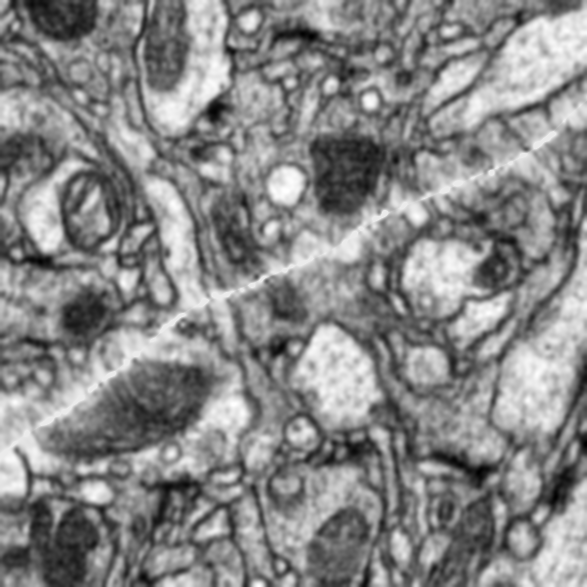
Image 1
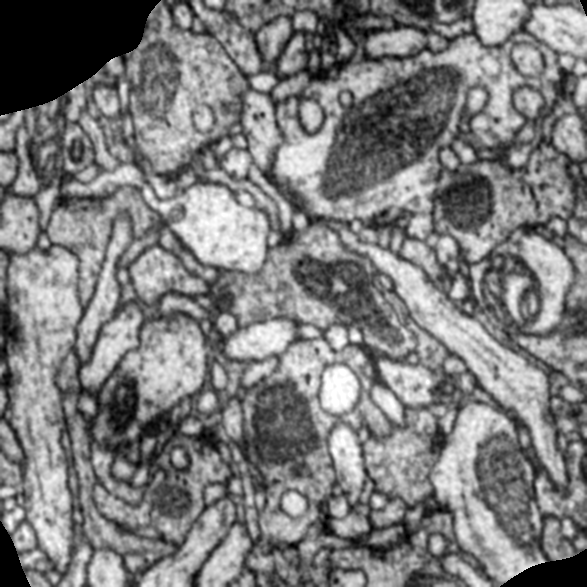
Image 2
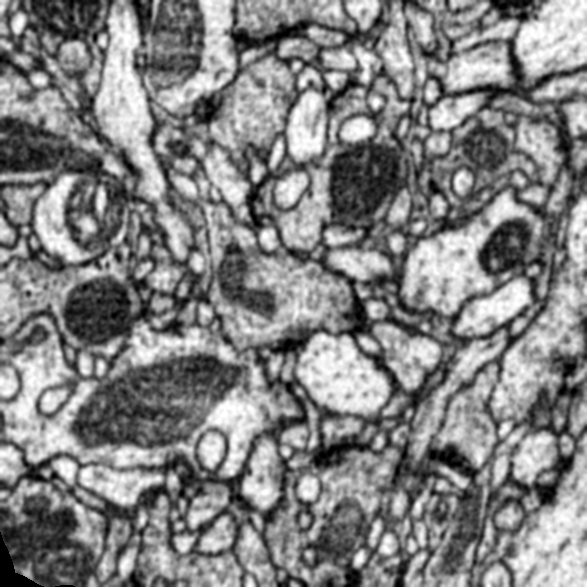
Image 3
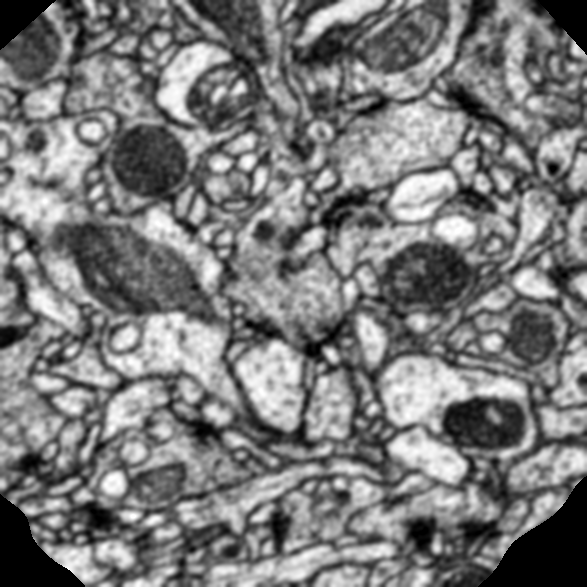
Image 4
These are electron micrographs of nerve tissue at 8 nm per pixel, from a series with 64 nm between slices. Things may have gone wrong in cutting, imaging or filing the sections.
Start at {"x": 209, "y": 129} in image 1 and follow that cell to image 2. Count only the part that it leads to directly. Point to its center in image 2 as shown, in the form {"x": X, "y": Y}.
{"x": 444, "y": 423}

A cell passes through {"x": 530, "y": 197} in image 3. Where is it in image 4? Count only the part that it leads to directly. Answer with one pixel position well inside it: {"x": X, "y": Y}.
{"x": 569, "y": 424}

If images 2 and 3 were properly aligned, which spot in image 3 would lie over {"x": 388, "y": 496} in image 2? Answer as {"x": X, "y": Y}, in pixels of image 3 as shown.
{"x": 285, "y": 70}

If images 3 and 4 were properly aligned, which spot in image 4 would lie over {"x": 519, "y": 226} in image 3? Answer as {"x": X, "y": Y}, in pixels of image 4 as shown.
{"x": 494, "y": 416}

